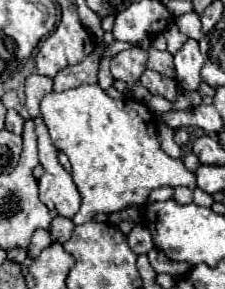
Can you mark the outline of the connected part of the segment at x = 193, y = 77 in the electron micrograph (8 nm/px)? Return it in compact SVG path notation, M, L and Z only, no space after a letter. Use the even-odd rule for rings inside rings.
M188 40L182 50L174 56L174 66L176 66L176 80L182 84L186 90L198 90L202 78L200 70L204 66L204 58L198 50L196 40Z

